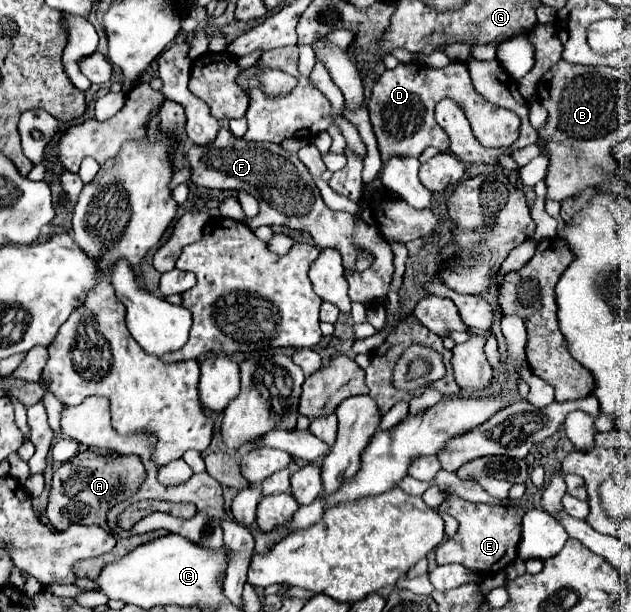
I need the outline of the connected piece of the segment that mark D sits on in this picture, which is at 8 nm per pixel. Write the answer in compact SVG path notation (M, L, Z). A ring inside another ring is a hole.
M401 62L397 68L385 70L381 74L381 78L375 82L371 90L371 100L367 104L367 110L369 110L371 124L373 124L377 142L379 142L383 166L395 156L415 156L417 158L429 146L435 146L441 152L449 150L449 137L433 118L435 104L443 98L465 100L467 106L485 104L487 110L501 110L501 108L495 108L483 102L483 98L479 98L479 94L475 92L471 84L469 70L463 62L453 62L443 70L427 68L421 62L407 62L407 64Z

